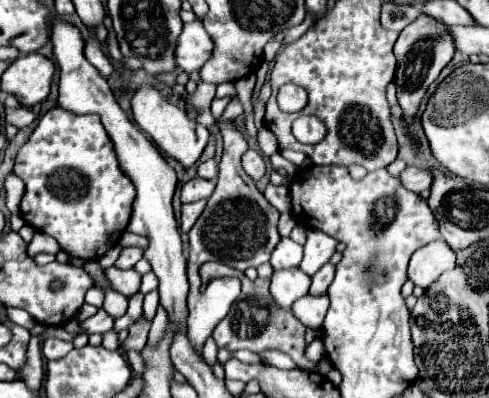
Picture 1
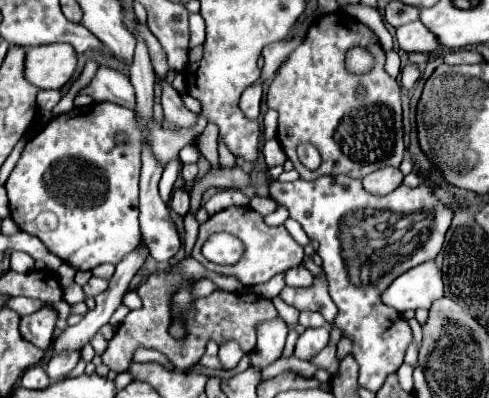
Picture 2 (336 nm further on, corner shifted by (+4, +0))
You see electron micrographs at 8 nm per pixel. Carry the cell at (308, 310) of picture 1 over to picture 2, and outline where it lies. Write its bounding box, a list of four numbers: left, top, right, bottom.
[294,328,328,360]

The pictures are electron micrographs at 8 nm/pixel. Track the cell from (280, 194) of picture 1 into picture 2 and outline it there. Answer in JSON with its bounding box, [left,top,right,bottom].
[262,138,286,168]

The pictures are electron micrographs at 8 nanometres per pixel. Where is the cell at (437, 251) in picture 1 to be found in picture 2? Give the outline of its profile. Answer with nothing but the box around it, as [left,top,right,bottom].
[382,260,442,312]

